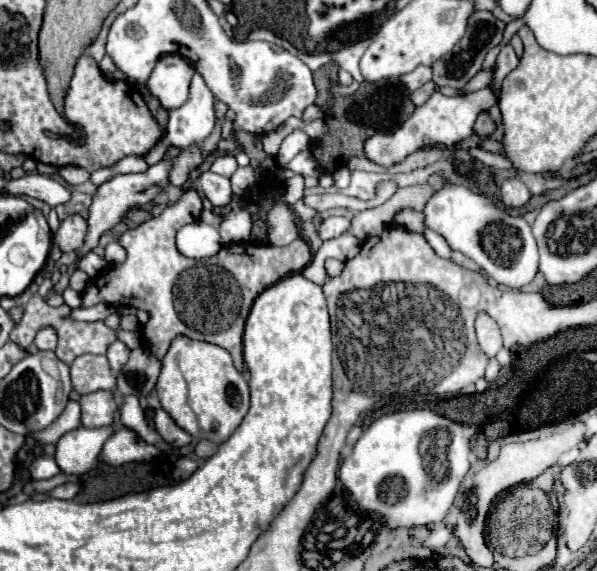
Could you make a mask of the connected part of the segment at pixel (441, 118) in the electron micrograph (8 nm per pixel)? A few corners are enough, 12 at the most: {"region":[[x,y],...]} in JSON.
{"region":[[494,77],[466,97],[435,91],[394,133],[366,139],[390,167],[424,145],[456,145],[496,105]]}

